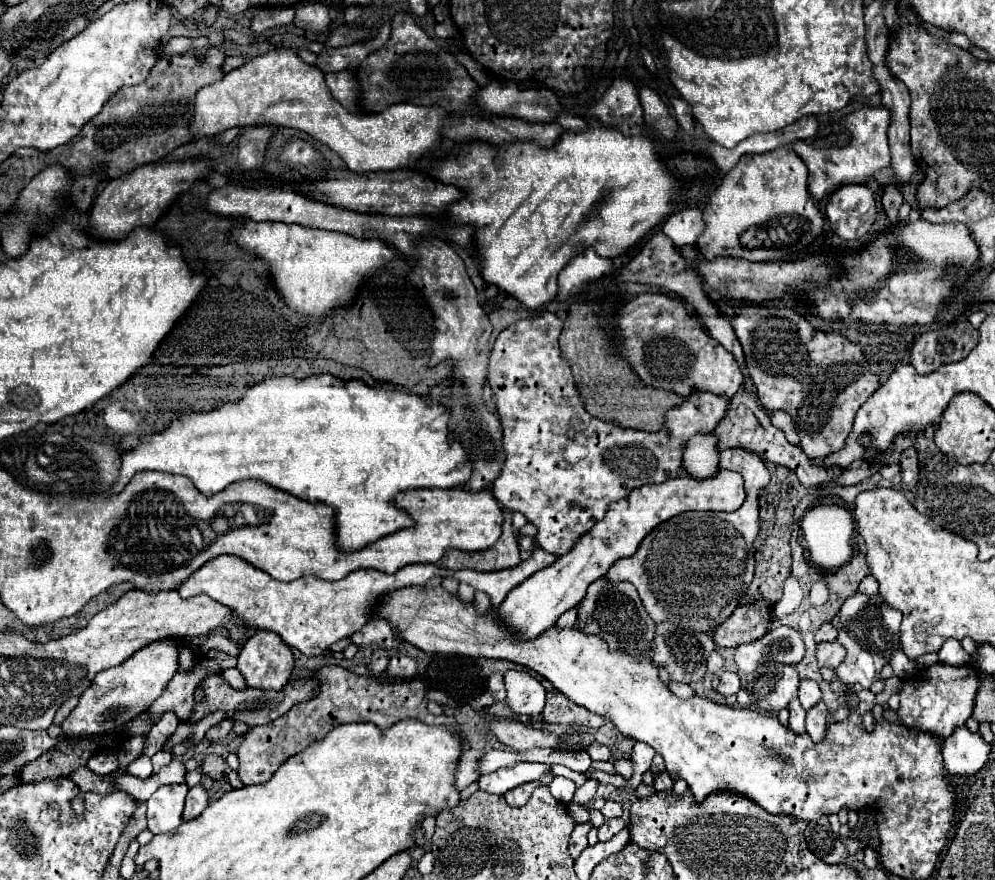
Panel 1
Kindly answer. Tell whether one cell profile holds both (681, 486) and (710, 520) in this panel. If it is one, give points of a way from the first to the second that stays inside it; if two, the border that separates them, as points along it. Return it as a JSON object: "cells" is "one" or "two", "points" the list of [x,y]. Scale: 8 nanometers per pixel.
{"cells":"two","points":[[649,533],[664,521],[688,511],[737,511],[746,498],[744,478],[738,472],[719,468]]}

